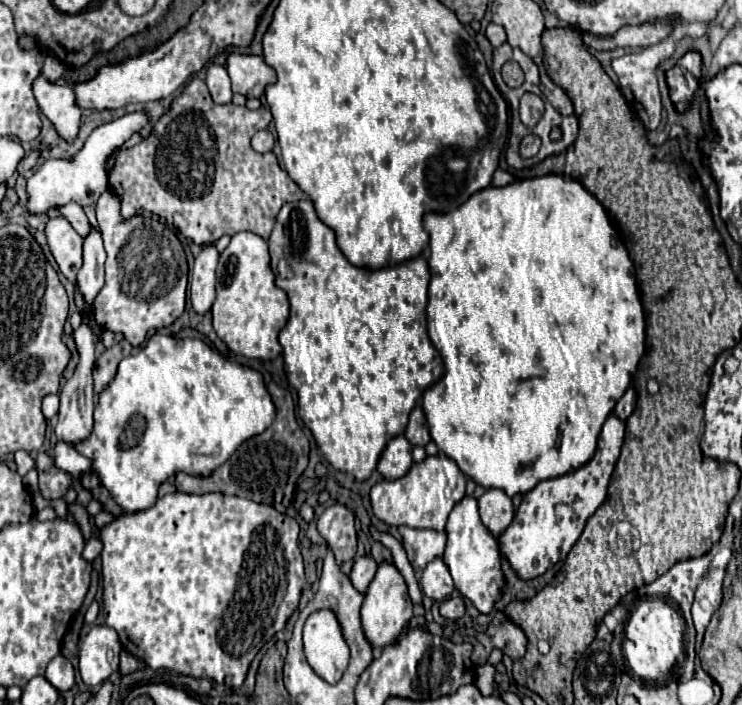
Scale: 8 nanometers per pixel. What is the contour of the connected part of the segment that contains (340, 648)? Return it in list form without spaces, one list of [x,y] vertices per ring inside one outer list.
[[[315,610],[307,618],[303,628],[303,652],[313,672],[325,682],[335,684],[341,680],[349,664],[349,646],[333,610]]]

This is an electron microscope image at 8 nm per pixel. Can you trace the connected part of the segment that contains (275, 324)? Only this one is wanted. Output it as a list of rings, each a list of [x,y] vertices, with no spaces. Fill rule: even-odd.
[[[235,234],[229,246],[219,256],[217,298],[211,312],[217,336],[235,354],[259,360],[271,360],[281,354],[277,334],[289,318],[289,300],[287,294],[279,286],[275,286],[275,276],[269,268],[267,242],[259,234]]]

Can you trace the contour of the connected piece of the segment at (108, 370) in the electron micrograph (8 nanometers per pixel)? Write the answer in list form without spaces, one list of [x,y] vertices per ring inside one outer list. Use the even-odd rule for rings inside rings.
[[[119,342],[115,344],[113,348],[107,348],[95,362],[95,368],[93,368],[93,380],[95,380],[95,394],[101,394],[107,384],[115,378],[117,374],[117,364],[129,356],[133,350],[133,346],[129,342]]]

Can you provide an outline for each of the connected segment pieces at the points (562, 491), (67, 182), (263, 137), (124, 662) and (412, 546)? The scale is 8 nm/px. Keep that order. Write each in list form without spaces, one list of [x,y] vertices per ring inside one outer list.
[[[609,414],[599,434],[597,452],[585,466],[581,466],[571,474],[543,480],[523,496],[513,522],[497,536],[499,552],[503,558],[507,558],[517,578],[533,580],[545,574],[557,562],[567,558],[569,550],[581,536],[587,518],[607,498],[607,484],[613,474],[615,462],[619,458],[623,434],[625,434],[625,422],[621,422],[615,414]]]
[[[133,112],[133,114],[125,114],[121,118],[115,118],[113,122],[99,126],[91,132],[91,136],[87,138],[83,150],[73,158],[73,160],[47,160],[39,172],[35,176],[29,178],[27,182],[27,192],[29,192],[29,210],[35,214],[47,212],[49,208],[55,208],[55,204],[67,204],[69,200],[81,204],[81,206],[89,206],[95,204],[97,198],[101,196],[101,192],[107,186],[107,172],[105,172],[105,160],[107,156],[121,146],[131,134],[135,134],[137,130],[141,130],[147,124],[147,114],[141,112]]]
[[[259,130],[253,136],[251,146],[253,146],[255,152],[269,152],[269,150],[273,150],[273,142],[275,142],[275,138],[273,138],[273,134],[269,130]]]
[[[127,650],[121,652],[121,666],[119,666],[121,674],[129,674],[129,672],[135,672],[135,670],[143,670],[145,664],[139,662],[135,656],[131,656]]]
[[[401,526],[399,534],[403,536],[403,548],[415,570],[423,570],[427,562],[431,562],[435,556],[443,556],[447,540],[445,532],[431,528]]]

